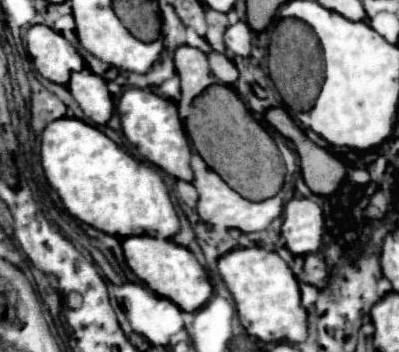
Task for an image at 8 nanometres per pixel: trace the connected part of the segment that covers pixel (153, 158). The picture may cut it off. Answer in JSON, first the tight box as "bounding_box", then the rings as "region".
{"bounding_box":[117,89,193,181],"region":[[[127,89],[119,99],[117,111],[121,115],[125,137],[147,161],[181,181],[193,181],[193,171],[189,165],[191,151],[177,113],[177,105],[173,101],[159,97],[149,89]]]}

